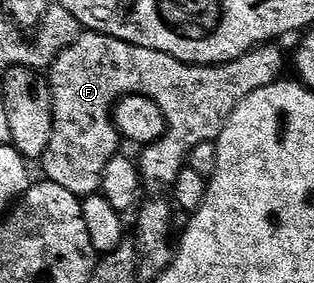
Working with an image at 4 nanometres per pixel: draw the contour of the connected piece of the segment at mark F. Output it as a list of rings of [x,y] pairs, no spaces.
[[[86,31],[75,43],[67,46],[63,54],[53,63],[49,70],[50,88],[53,100],[53,126],[51,142],[41,159],[44,177],[63,186],[78,198],[96,195],[100,189],[103,170],[111,158],[118,155],[122,139],[117,135],[113,124],[112,113],[115,104],[125,96],[150,97],[155,106],[163,110],[165,134],[159,142],[148,145],[139,156],[139,167],[144,187],[172,189],[173,183],[189,162],[191,150],[216,142],[227,126],[229,116],[255,90],[273,84],[282,79],[285,72],[285,52],[280,43],[260,44],[252,48],[246,56],[241,56],[229,64],[185,64],[182,60],[171,58],[159,50],[147,50],[143,46],[128,44],[116,40],[114,36],[100,36],[97,32]]]

